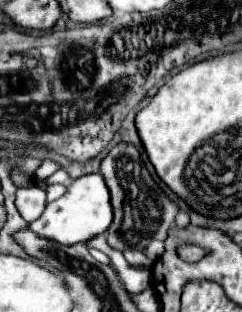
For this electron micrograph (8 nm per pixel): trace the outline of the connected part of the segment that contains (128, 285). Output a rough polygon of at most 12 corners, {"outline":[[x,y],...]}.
{"outline":[[103,234],[89,246],[111,258],[129,294],[151,288],[151,272],[129,266],[123,254],[107,244]]}

